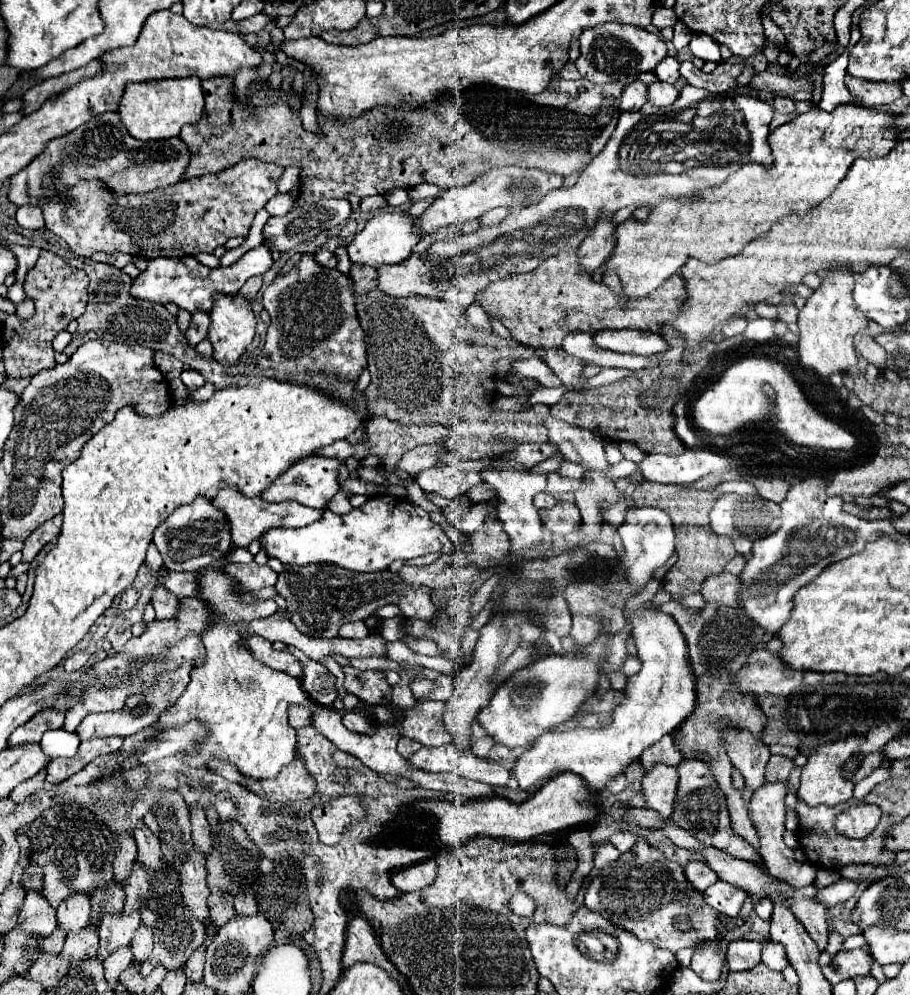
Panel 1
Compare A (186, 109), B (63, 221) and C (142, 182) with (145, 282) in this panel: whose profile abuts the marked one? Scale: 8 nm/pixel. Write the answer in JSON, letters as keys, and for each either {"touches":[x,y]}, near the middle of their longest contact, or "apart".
{"A":"apart","B":{"touches":[171,257]},"C":"apart"}

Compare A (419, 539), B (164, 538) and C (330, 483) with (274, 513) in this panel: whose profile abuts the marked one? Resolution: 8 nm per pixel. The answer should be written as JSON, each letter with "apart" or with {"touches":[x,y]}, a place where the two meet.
{"A":{"touches":[297,528]},"B":{"touches":[226,520]},"C":{"touches":[290,500]}}

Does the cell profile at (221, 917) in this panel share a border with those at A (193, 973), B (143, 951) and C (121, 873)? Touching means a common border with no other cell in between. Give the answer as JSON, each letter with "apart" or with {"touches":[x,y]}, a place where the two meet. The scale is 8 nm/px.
{"A":"apart","B":"apart","C":"apart"}

